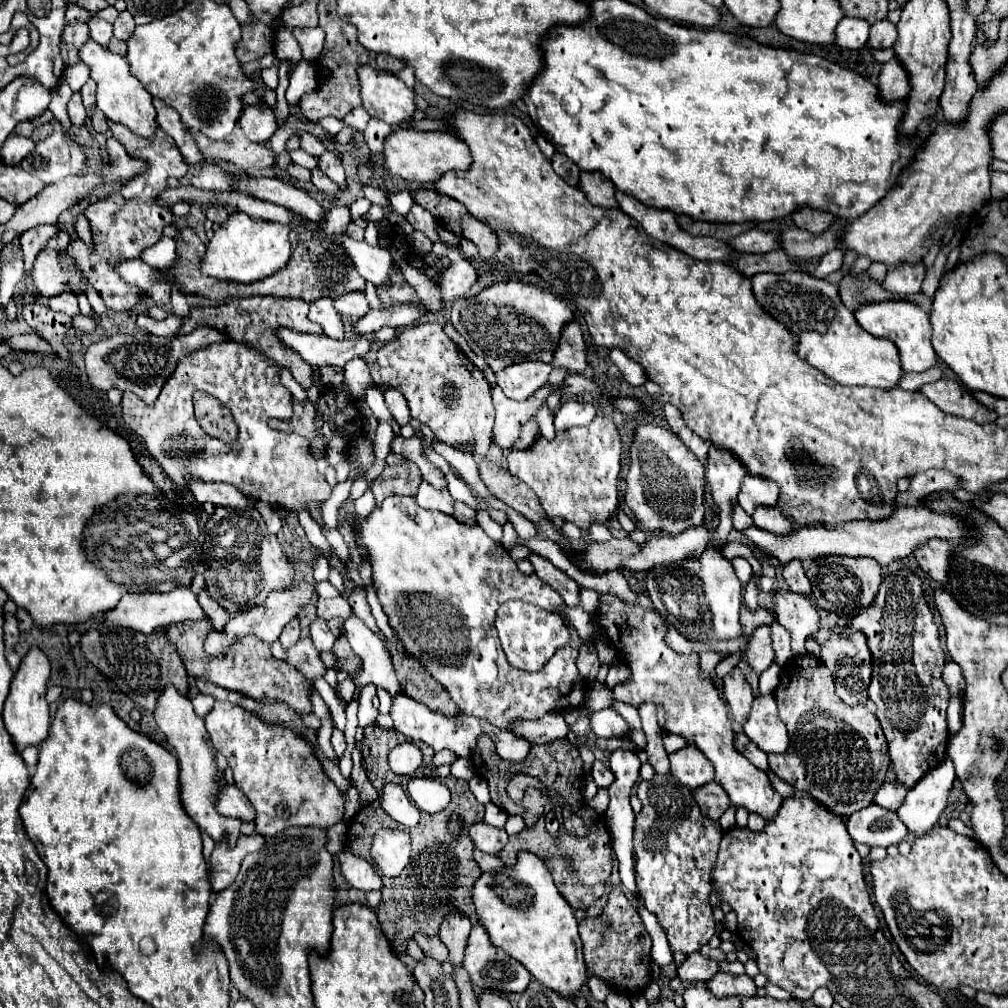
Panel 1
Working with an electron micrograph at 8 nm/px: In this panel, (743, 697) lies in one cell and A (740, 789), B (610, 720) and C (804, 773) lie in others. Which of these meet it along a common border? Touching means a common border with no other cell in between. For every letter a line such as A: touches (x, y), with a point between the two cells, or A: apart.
A: touches (727, 706)
B: apart
C: apart

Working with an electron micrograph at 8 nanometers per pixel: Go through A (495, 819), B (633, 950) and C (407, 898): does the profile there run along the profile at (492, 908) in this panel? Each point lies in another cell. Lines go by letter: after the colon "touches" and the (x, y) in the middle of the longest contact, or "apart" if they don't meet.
A: apart
B: touches (583, 957)
C: touches (472, 898)

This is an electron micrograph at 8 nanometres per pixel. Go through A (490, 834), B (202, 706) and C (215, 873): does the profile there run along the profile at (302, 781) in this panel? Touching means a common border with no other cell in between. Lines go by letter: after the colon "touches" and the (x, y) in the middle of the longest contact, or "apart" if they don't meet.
A: apart
B: touches (210, 710)
C: touches (262, 835)

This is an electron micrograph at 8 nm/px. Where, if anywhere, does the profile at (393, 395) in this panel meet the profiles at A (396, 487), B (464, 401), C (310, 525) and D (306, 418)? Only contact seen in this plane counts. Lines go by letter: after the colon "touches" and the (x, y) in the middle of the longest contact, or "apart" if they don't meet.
A: apart
B: touches (404, 397)
C: apart
D: apart

